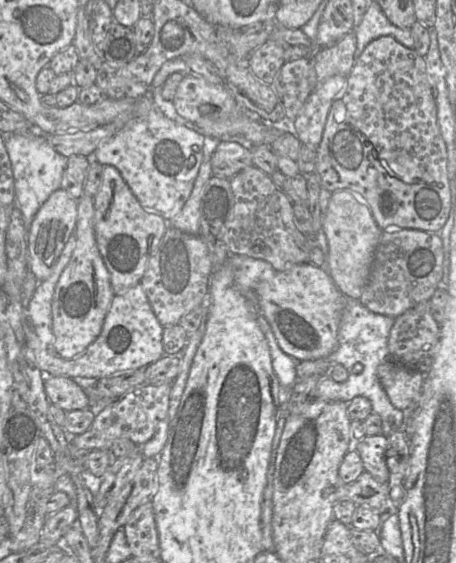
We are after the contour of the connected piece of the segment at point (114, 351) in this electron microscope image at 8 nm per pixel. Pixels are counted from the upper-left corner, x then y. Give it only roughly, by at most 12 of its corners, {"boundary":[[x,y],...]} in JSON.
{"boundary":[[141,283],[114,295],[82,354],[47,350],[26,317],[44,375],[101,379],[164,355],[163,328]]}

